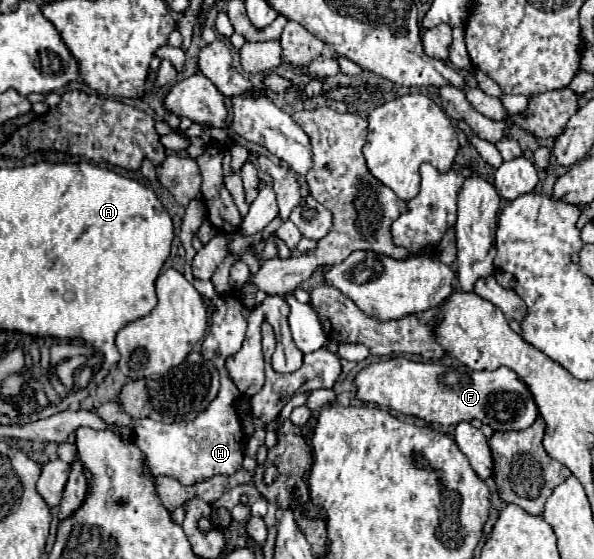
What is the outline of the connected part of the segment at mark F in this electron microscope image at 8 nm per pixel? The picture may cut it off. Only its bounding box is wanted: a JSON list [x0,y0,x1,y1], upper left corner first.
[355,354,539,432]

